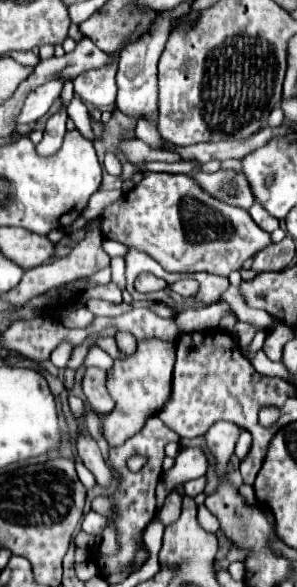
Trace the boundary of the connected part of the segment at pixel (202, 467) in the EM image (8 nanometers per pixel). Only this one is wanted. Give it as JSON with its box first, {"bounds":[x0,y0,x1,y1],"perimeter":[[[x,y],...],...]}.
{"bounds":[157,448,209,504],"perimeter":[[[183,448],[181,454],[175,460],[175,466],[167,470],[157,486],[157,498],[159,504],[163,504],[165,496],[181,482],[189,482],[193,478],[205,476],[209,470],[209,458],[203,448]]]}

